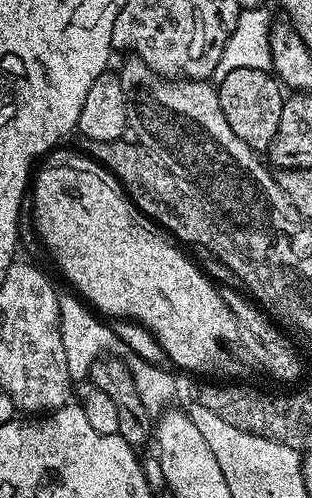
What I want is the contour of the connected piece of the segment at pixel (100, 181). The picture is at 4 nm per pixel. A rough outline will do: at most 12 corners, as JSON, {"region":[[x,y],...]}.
{"region":[[59,147],[35,229],[104,318],[195,375],[234,311],[119,180]]}

